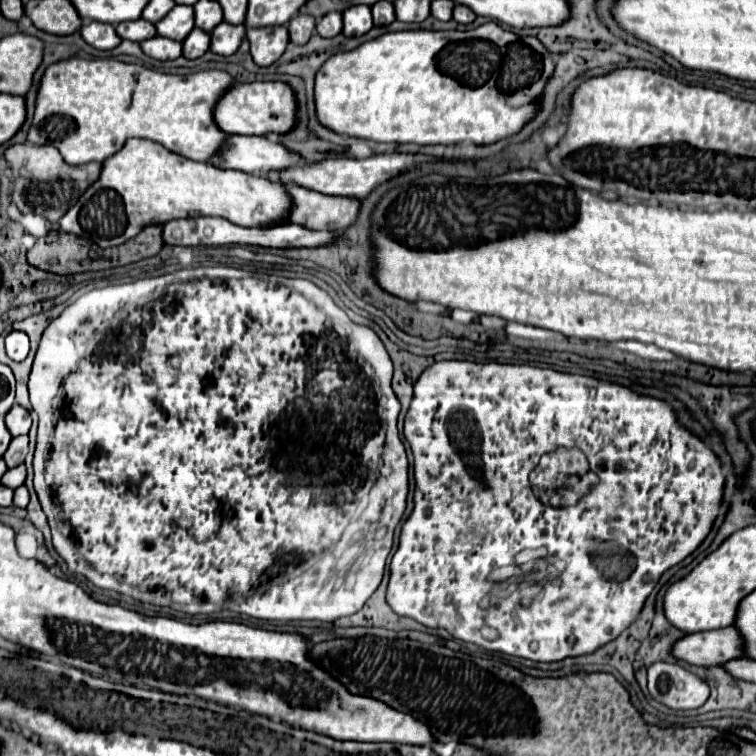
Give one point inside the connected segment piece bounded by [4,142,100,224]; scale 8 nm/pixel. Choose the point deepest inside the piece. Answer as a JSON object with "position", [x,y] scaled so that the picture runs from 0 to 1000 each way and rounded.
{"position":[62,245]}

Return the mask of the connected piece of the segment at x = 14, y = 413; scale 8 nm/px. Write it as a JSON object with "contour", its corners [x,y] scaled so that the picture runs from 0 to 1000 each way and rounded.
{"contour":[[[19,534],[16,542],[8,548],[8,563],[13,569],[16,577],[26,577],[26,574],[37,574],[40,569],[40,545],[34,540],[29,540],[26,534]]]}

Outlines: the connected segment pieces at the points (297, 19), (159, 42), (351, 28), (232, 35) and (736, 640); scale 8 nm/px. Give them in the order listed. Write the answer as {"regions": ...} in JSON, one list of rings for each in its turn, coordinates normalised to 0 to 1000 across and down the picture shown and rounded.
{"regions":[[[[392,19],[384,29],[381,29],[381,45],[384,45],[384,53],[389,58],[405,58],[407,50],[415,45],[415,34],[418,34],[418,26],[407,19]]],[[[217,48],[196,50],[196,56],[185,56],[188,69],[206,79],[230,79],[241,71],[241,58],[233,53],[222,53]]],[[[463,8],[452,16],[455,48],[479,48],[492,37],[492,19],[487,8]]],[[[291,29],[291,34],[286,34],[280,42],[280,56],[278,56],[278,66],[294,74],[304,74],[315,66],[320,50],[325,48],[325,37],[320,32],[310,34],[302,29]]],[[[971,828],[907,839],[889,852],[886,865],[894,873],[918,881],[952,881],[968,870],[984,868],[979,841]]]]}

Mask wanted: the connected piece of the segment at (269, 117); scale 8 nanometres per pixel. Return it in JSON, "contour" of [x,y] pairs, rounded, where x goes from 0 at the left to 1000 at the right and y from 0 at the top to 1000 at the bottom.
{"contour":[[[333,108],[333,111],[310,111],[288,135],[283,146],[283,156],[291,172],[302,177],[320,177],[320,180],[352,180],[357,175],[362,177],[381,177],[394,167],[394,132],[386,116],[378,108]]]}

